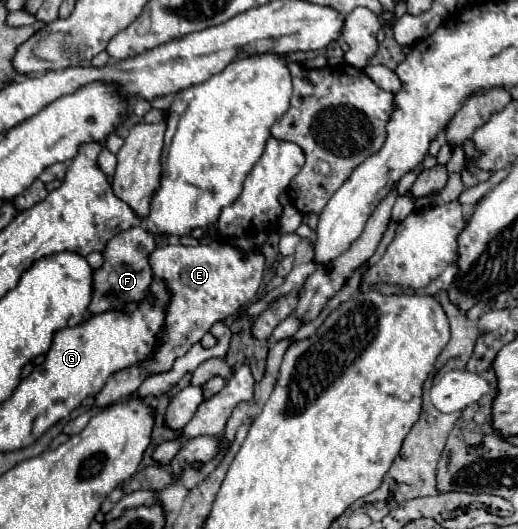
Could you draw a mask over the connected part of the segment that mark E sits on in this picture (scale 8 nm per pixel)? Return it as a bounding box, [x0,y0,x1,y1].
[94,242,264,408]

